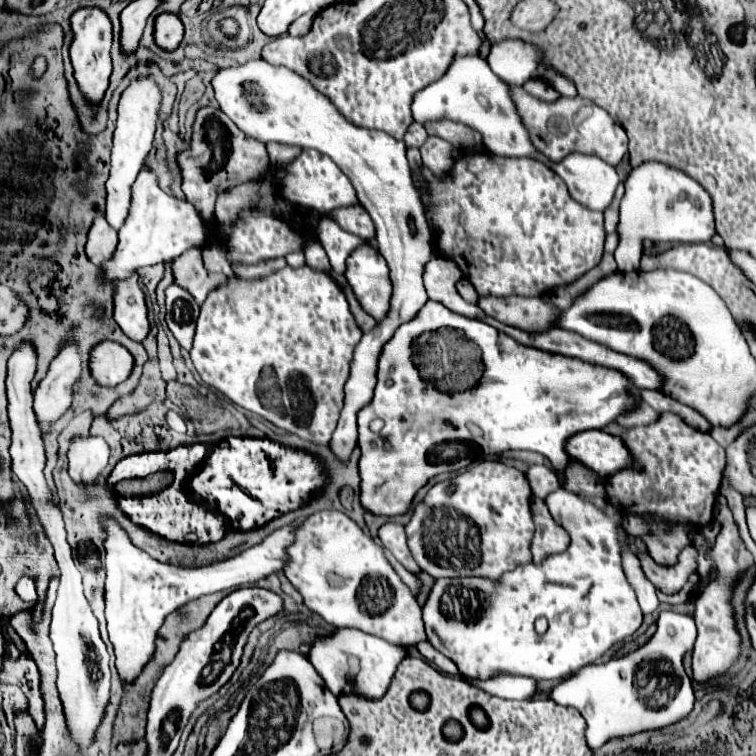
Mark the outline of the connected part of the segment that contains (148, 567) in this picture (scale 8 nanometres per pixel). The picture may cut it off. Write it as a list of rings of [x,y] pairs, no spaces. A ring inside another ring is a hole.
[[[100,514],[102,530],[106,532],[104,550],[106,550],[106,622],[110,642],[116,652],[116,666],[120,670],[122,682],[134,680],[142,666],[150,660],[154,652],[154,640],[158,628],[162,626],[164,618],[184,606],[186,602],[202,596],[212,594],[218,590],[234,590],[246,584],[254,584],[260,578],[282,570],[284,550],[286,544],[294,538],[294,528],[302,524],[296,520],[270,536],[266,536],[260,544],[244,550],[242,554],[226,560],[218,560],[206,566],[178,566],[160,562],[148,556],[144,550],[132,544],[126,530],[108,514]]]

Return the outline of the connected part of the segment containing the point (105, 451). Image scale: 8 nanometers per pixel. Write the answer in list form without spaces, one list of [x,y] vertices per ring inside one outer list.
[[[96,436],[74,438],[68,452],[70,460],[68,472],[80,486],[94,486],[96,480],[100,478],[100,472],[107,466],[109,457],[109,446],[102,438]]]

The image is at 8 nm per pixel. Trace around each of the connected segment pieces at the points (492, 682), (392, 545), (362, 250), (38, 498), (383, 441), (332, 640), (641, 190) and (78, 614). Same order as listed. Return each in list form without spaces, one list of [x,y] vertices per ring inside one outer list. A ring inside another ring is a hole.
[[[500,674],[488,680],[478,680],[478,678],[470,678],[466,676],[466,680],[470,684],[474,684],[476,688],[494,694],[498,698],[504,700],[532,700],[534,694],[538,692],[538,682],[534,678],[526,678],[526,676],[512,676],[512,674]]]
[[[386,522],[380,530],[378,530],[378,538],[386,544],[386,548],[390,548],[390,552],[394,554],[394,558],[412,574],[422,572],[420,566],[416,564],[410,548],[408,548],[408,540],[406,540],[406,532],[400,524],[394,522]]]
[[[364,244],[346,260],[344,272],[360,306],[376,320],[384,320],[390,310],[390,270],[384,256]]]
[[[22,342],[14,356],[10,356],[8,360],[8,378],[6,378],[6,388],[8,388],[8,416],[10,416],[10,426],[12,426],[12,446],[10,446],[10,456],[12,456],[12,472],[16,474],[16,478],[28,488],[30,498],[32,498],[32,506],[36,508],[36,514],[48,534],[54,548],[54,557],[61,574],[65,574],[77,580],[76,575],[81,575],[78,566],[72,555],[72,549],[67,542],[66,530],[64,530],[64,522],[60,516],[60,510],[50,502],[50,492],[44,480],[44,446],[42,446],[42,438],[40,438],[40,430],[38,430],[38,422],[32,410],[32,390],[30,390],[30,382],[34,378],[34,370],[36,370],[36,352],[34,346],[30,342]]]
[[[428,300],[424,308],[410,322],[400,324],[394,336],[382,346],[374,398],[358,412],[358,446],[362,450],[360,504],[374,516],[406,514],[416,492],[432,476],[472,464],[474,444],[480,456],[506,450],[540,452],[558,470],[568,460],[566,442],[574,434],[602,430],[638,408],[642,402],[640,390],[636,400],[630,388],[634,388],[634,384],[618,370],[522,346],[482,320],[466,318],[440,302]],[[444,326],[464,332],[470,342],[478,344],[484,364],[478,388],[470,392],[466,404],[458,404],[462,416],[466,416],[466,420],[458,420],[458,432],[454,432],[454,400],[442,396],[436,386],[422,380],[412,364],[410,346],[416,334]],[[374,420],[384,422],[378,432],[370,428]]]
[[[336,628],[330,634],[316,636],[310,650],[314,668],[318,668],[318,674],[322,676],[322,680],[326,680],[326,688],[330,688],[336,696],[342,696],[346,692],[358,692],[360,696],[370,698],[382,696],[404,656],[406,648],[354,628]]]
[[[640,164],[628,174],[624,186],[626,194],[620,202],[620,222],[616,228],[618,248],[614,252],[620,272],[640,268],[646,240],[700,244],[710,242],[712,234],[716,232],[710,196],[684,172],[678,172],[676,168],[666,168],[664,164]]]
[[[60,582],[58,598],[52,608],[50,638],[54,642],[58,666],[58,692],[66,710],[66,724],[80,748],[92,742],[110,694],[108,650],[98,632],[98,620],[82,592],[82,582]]]

